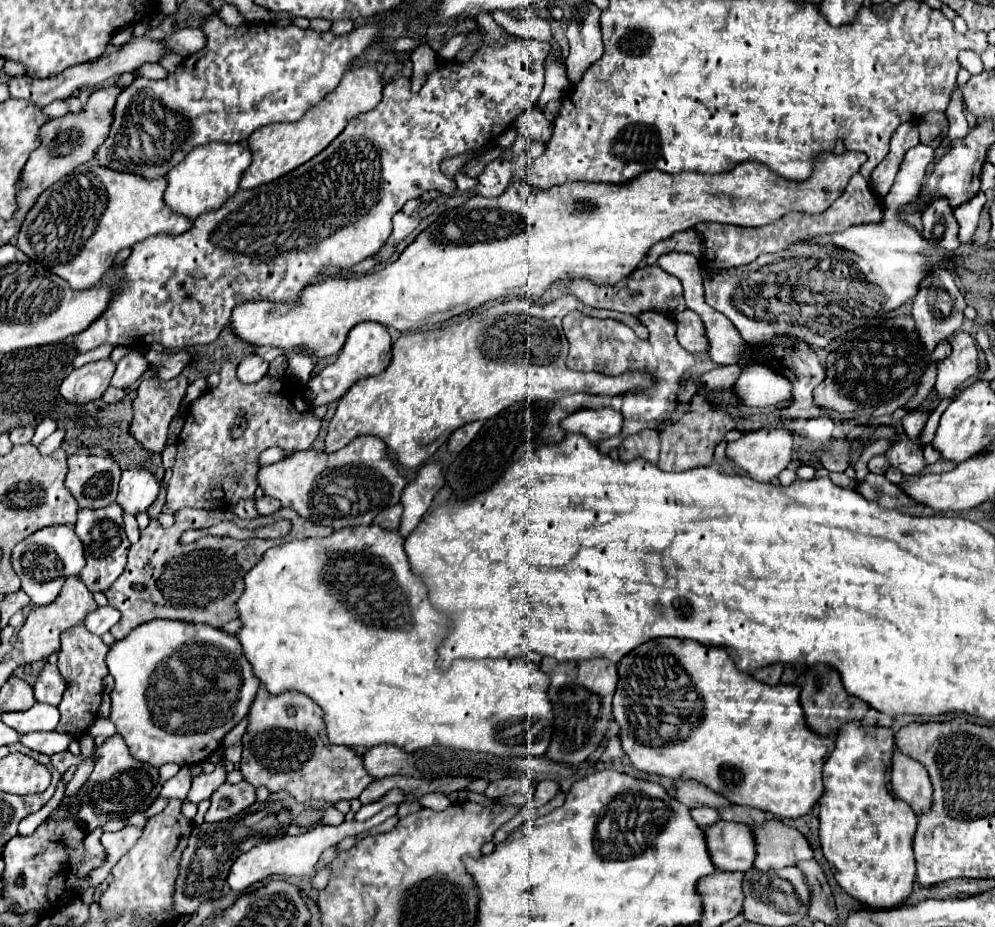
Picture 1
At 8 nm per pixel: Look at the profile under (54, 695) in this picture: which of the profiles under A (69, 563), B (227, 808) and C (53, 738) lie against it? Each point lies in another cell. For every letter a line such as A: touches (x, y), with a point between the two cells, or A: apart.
A: apart
B: apart
C: apart

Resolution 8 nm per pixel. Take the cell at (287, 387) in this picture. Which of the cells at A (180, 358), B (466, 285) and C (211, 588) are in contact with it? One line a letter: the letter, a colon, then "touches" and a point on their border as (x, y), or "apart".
A: apart
B: touches (292, 379)
C: touches (193, 507)

